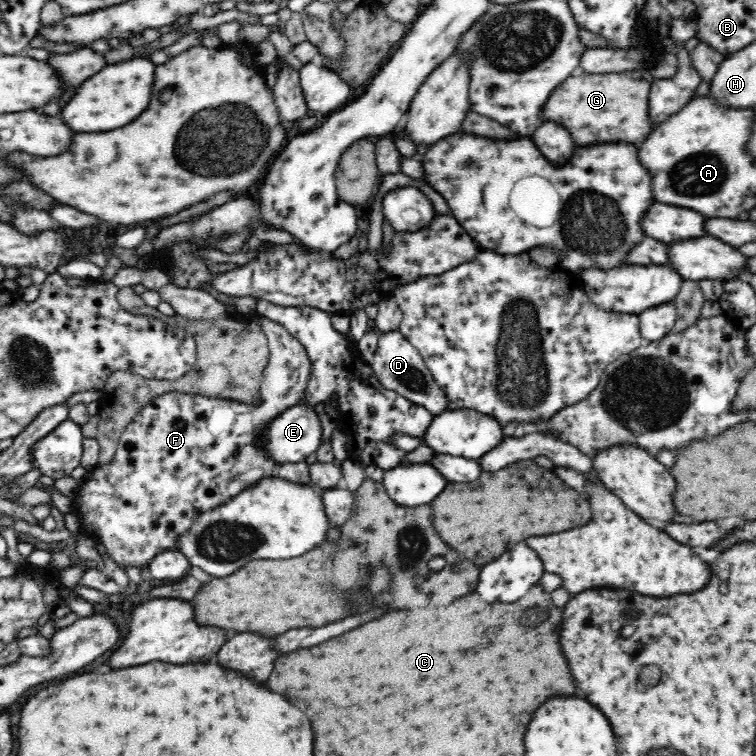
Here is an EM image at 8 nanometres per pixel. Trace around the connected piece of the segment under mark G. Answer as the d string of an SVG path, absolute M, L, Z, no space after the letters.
M642 69L641 71L632 71L632 72L620 72L620 74L588 74L584 73L579 77L570 76L554 90L554 94L550 96L550 102L546 104L546 118L544 118L544 112L542 114L544 120L556 120L556 122L560 122L562 126L568 129L570 135L572 135L572 140L577 146L592 146L592 144L600 144L600 142L624 142L631 143L636 146L640 146L644 143L645 139L648 138L648 134L652 134L652 131L655 128L655 123L652 121L650 115L650 94L652 89L652 84L655 82L654 78L650 73L648 73L647 69Z

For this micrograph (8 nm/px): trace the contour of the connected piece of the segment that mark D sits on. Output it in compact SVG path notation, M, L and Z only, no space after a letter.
M397 330L379 334L371 369L384 389L397 392L406 400L423 406L432 416L440 416L449 410L448 397L444 389L436 383L419 350L416 350L415 346L412 346L412 343L408 342Z

